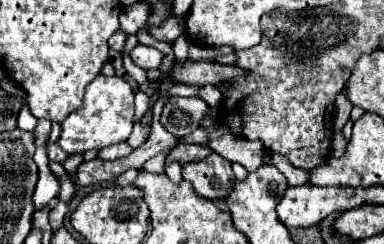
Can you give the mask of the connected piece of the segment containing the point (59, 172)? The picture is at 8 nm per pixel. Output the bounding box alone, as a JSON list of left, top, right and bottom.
[49,161,75,204]

